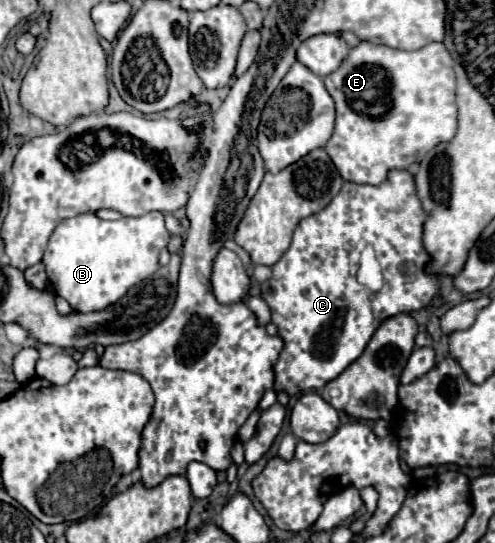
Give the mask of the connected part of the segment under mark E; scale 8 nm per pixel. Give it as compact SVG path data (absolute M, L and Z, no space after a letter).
M361 41L349 51L339 69L323 79L323 83L337 109L335 131L325 145L325 151L345 181L379 185L387 179L391 169L407 169L411 163L421 161L435 145L455 137L455 73L451 55L443 43L431 43L417 51L401 51Z

